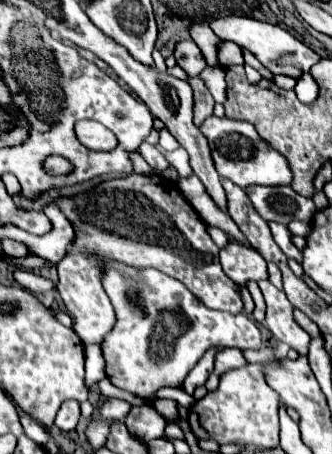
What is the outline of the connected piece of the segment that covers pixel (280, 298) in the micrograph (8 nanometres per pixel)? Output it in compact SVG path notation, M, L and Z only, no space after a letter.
M260 281L258 285L260 285L260 291L266 301L264 325L270 329L270 333L278 341L288 343L300 355L308 355L310 335L294 321L292 303L286 299L284 291L278 291L270 281Z

